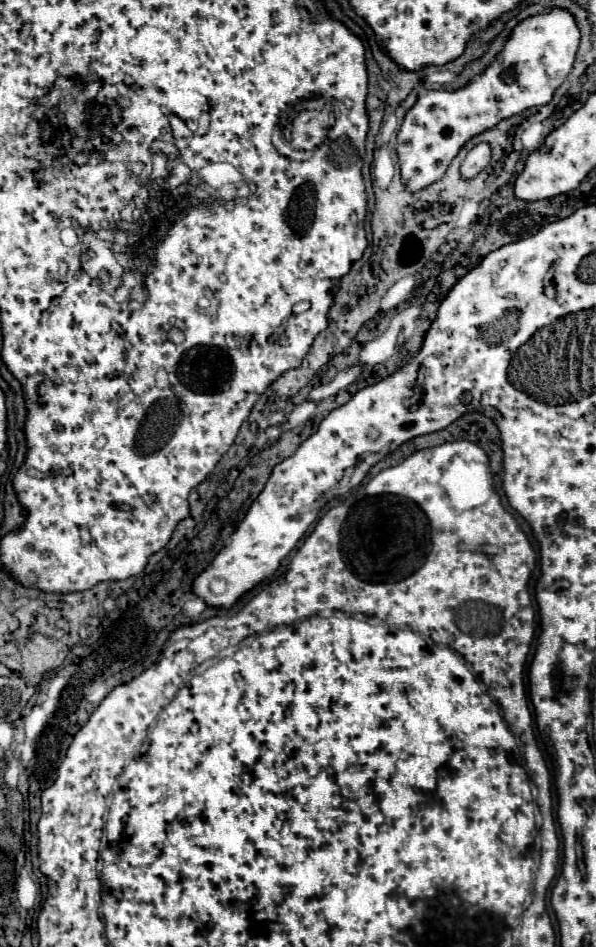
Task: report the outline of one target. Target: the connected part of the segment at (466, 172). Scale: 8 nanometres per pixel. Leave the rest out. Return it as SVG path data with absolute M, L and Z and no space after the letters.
M477 143L461 163L461 175L465 179L475 177L479 171L483 171L489 165L491 159L491 145L489 143Z

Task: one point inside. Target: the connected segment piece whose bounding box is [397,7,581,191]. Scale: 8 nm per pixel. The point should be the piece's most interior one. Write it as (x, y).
(540, 51)

